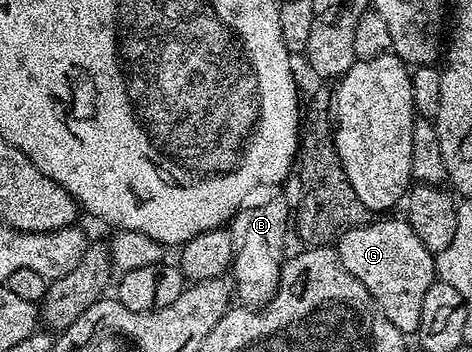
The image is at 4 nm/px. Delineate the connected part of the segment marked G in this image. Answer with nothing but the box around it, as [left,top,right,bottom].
[337,216,437,336]

